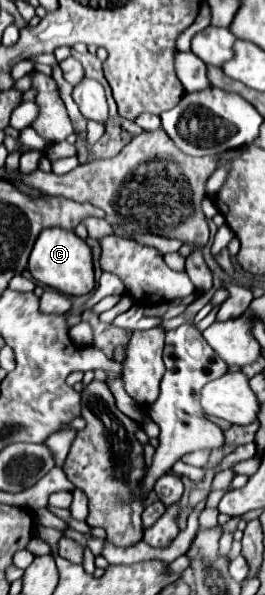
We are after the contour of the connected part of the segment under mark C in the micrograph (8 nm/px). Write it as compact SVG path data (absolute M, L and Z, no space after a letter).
M48 228L38 236L38 240L32 248L30 260L28 260L28 270L36 282L50 286L66 296L90 294L96 286L94 266L92 266L92 250L74 232L60 230L60 228Z

